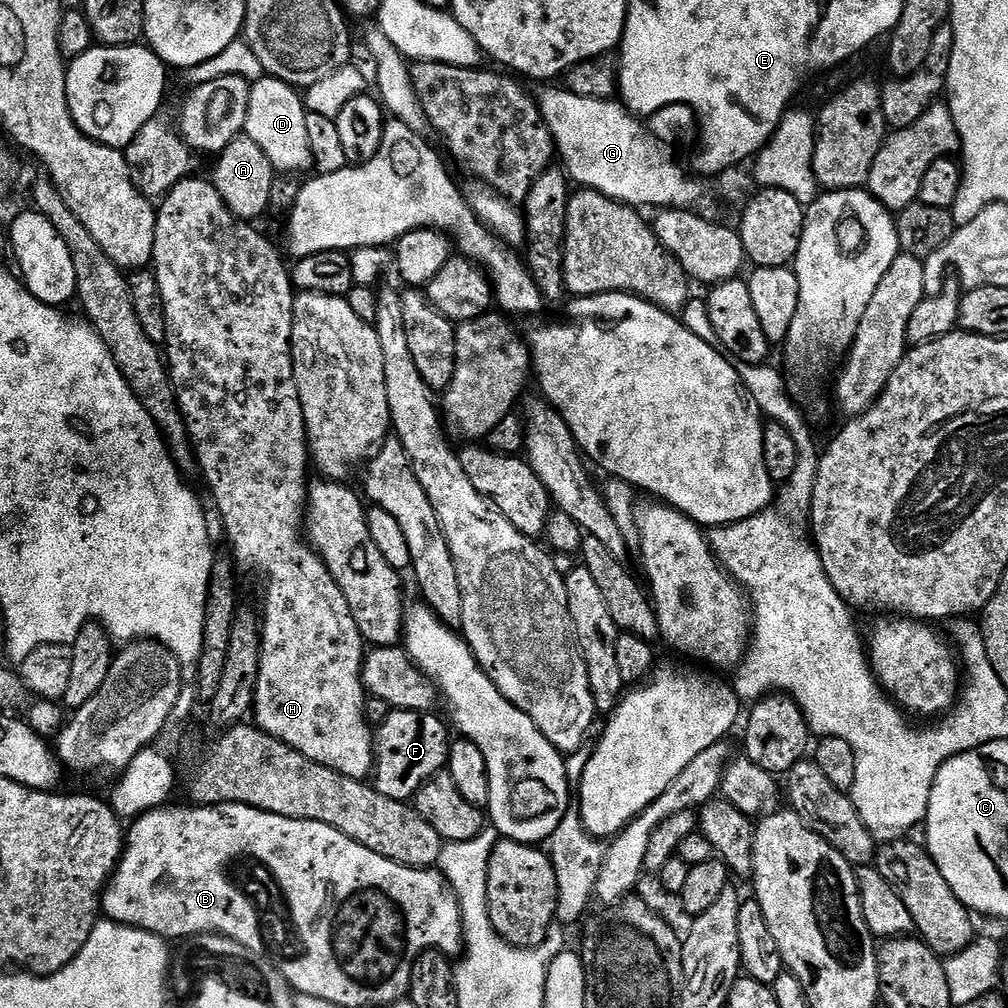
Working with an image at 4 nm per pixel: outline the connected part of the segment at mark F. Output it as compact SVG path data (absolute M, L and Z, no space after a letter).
M392 710L374 732L374 787L378 794L391 800L411 801L418 790L430 778L445 771L448 762L450 728L436 717L435 711L415 712L414 710Z

